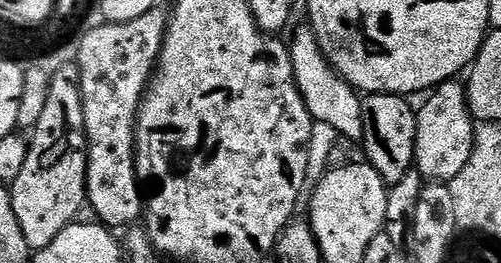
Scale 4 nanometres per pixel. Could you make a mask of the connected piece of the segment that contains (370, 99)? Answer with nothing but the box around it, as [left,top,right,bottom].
[359,94,417,185]

